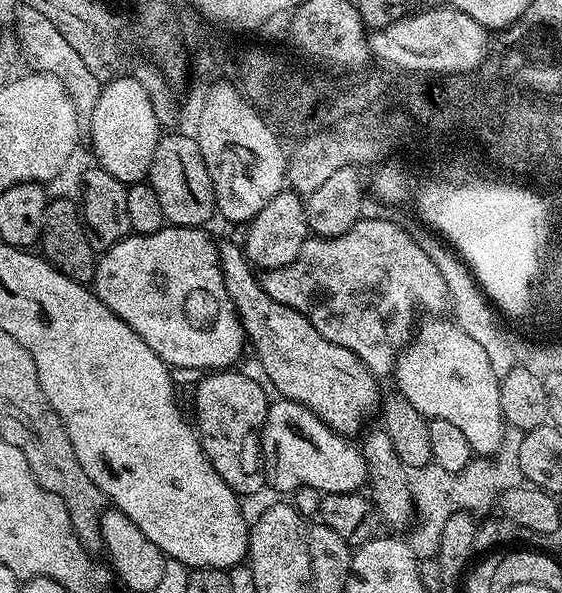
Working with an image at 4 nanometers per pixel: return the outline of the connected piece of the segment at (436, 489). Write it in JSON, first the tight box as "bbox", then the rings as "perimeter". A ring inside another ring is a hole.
{"bbox":[409,459,520,561],"perimeter":[[[472,459],[465,471],[450,473],[445,471],[445,467],[437,467],[432,463],[414,474],[414,525],[410,530],[409,544],[416,561],[434,561],[438,558],[441,531],[445,531],[449,515],[469,511],[474,506],[494,504],[500,490],[514,489],[520,484],[518,464],[503,465],[500,469],[493,464],[489,459]]]}

